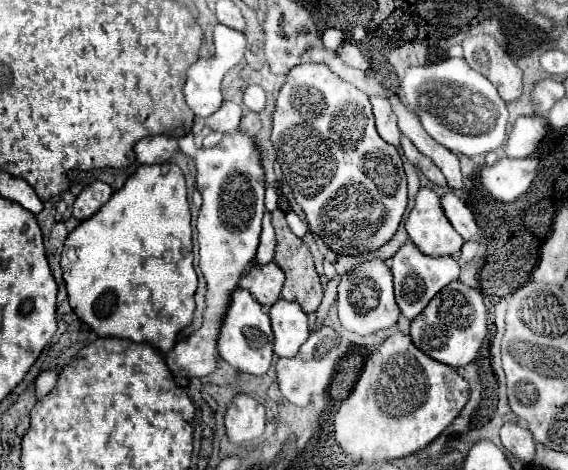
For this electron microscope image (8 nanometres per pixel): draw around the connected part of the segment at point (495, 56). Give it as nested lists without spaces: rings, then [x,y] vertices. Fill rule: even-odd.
[[[467,36],[461,46],[467,64],[491,80],[505,102],[513,102],[521,96],[521,68],[513,64],[509,54],[497,44],[493,36]]]

